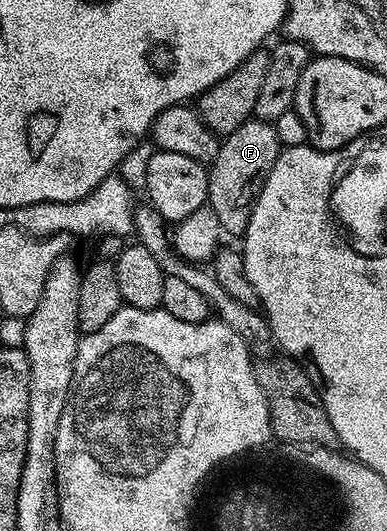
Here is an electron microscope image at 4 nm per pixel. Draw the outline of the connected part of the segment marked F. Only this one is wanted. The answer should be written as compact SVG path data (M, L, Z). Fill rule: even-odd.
M250 119L235 127L235 131L224 134L215 159L208 166L209 199L207 205L218 216L217 225L225 233L240 238L247 231L247 223L251 219L251 211L259 199L259 191L263 191L263 183L267 183L267 175L271 175L271 167L275 167L275 159L282 151L281 140L272 123Z

